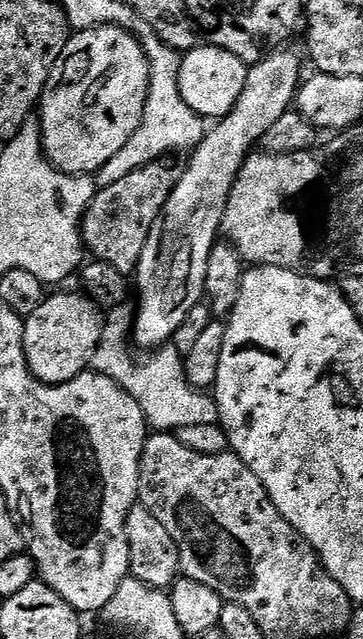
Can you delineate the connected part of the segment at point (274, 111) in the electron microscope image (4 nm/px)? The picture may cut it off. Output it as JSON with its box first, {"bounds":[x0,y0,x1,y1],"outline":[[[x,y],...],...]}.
{"bounds":[134,47,301,350],"outline":[[[288,47],[269,52],[249,68],[238,103],[191,150],[192,158],[186,161],[184,174],[150,231],[134,274],[134,293],[140,296],[140,302],[134,305],[134,341],[141,345],[141,350],[167,346],[186,315],[205,300],[206,263],[210,263],[210,251],[218,243],[234,179],[249,153],[263,142],[266,131],[293,108],[301,84],[299,55],[291,53]]]}

